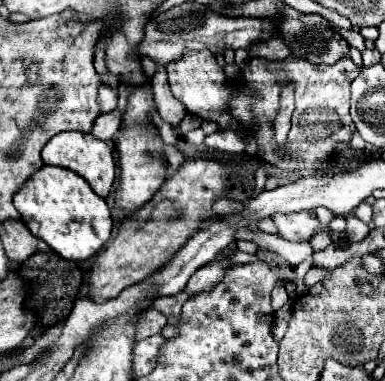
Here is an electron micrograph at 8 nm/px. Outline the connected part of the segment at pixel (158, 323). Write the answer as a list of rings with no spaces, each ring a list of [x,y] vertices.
[[[149,308],[139,318],[139,324],[137,324],[137,336],[139,338],[137,340],[143,340],[143,338],[155,336],[155,334],[161,334],[161,330],[163,330],[165,324],[167,324],[167,318],[161,316],[161,312],[157,312],[155,308]]]

